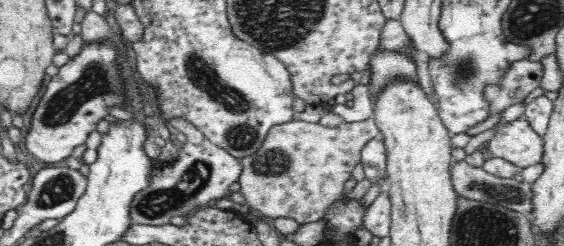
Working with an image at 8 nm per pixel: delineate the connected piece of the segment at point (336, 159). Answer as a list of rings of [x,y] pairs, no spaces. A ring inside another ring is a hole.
[[[374,117],[357,122],[344,122],[336,127],[319,123],[295,120],[275,125],[269,129],[260,150],[240,160],[241,176],[238,178],[240,192],[246,204],[253,210],[259,210],[263,216],[293,218],[299,225],[324,218],[326,210],[340,198],[345,182],[352,176],[354,166],[360,162],[361,152],[369,140],[382,138]]]

